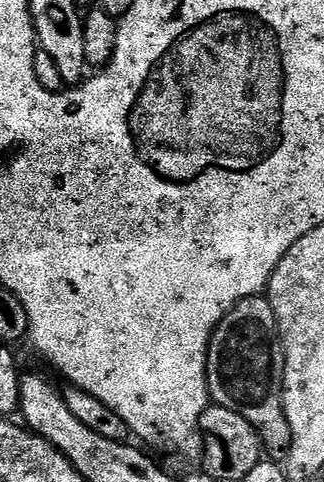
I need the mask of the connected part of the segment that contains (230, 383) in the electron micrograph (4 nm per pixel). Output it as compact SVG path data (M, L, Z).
M269 297L240 300L214 330L206 365L210 401L240 413L254 425L262 438L265 453L274 460L285 456L292 444L292 428L288 428L282 399L285 363L282 333L278 331L276 312Z

